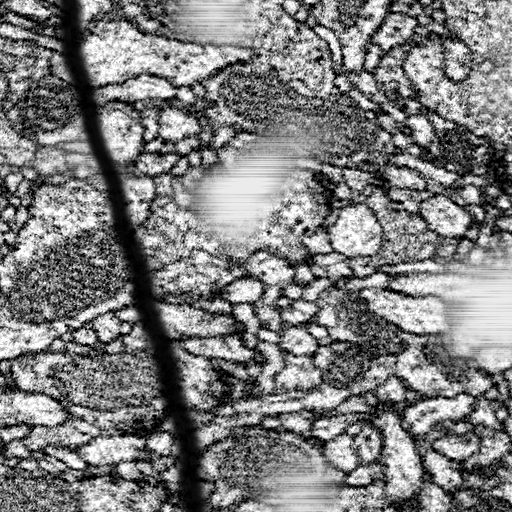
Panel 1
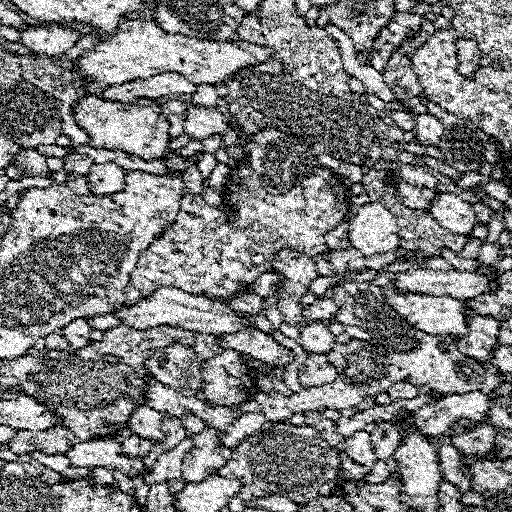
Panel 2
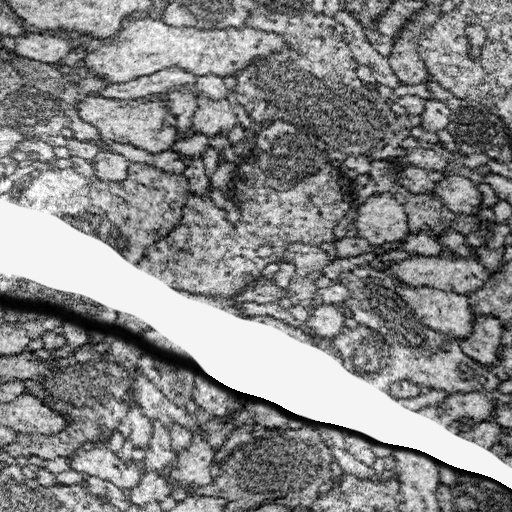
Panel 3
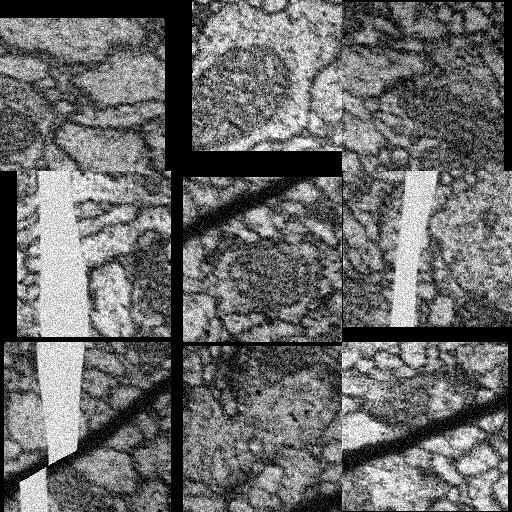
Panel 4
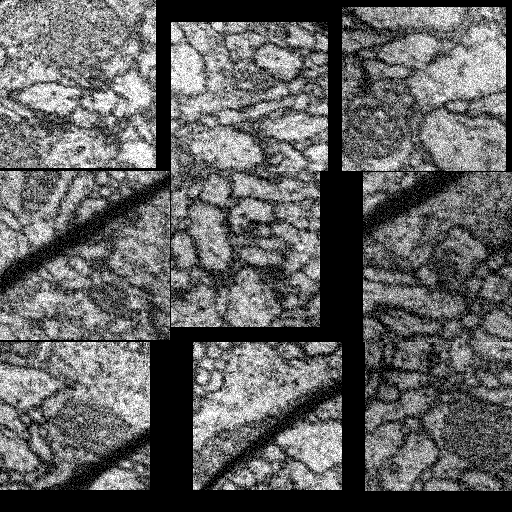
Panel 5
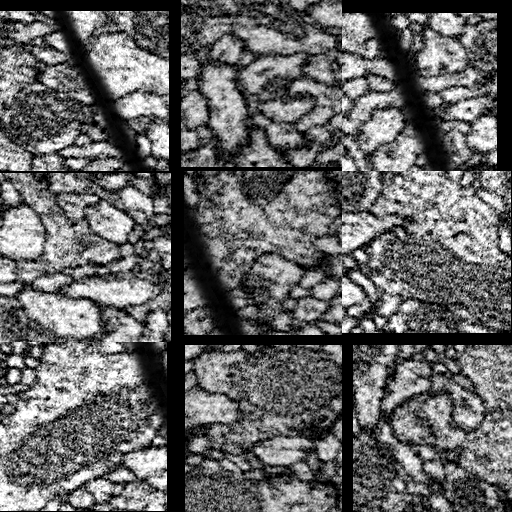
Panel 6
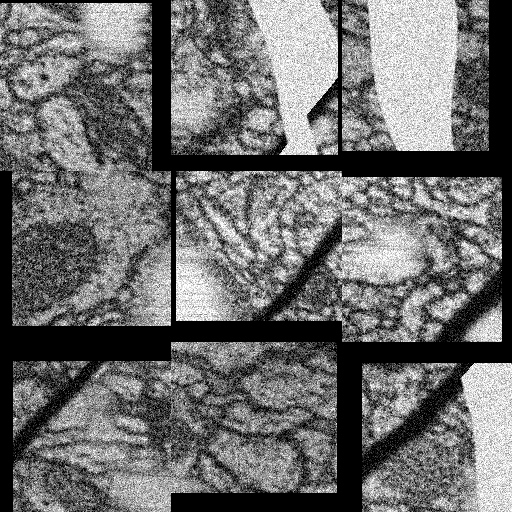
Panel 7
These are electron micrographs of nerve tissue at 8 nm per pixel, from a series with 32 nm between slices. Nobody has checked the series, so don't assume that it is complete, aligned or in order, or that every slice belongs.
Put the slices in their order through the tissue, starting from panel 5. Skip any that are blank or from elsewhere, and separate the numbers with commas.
5, 6, 1, 2, 3, 4, 7

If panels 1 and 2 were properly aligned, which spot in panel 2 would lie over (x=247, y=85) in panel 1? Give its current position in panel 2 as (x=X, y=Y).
(x=263, y=82)

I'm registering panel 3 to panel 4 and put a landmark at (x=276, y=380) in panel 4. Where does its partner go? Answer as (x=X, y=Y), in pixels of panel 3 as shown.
(x=285, y=189)

